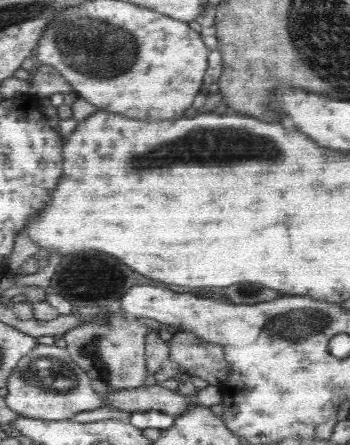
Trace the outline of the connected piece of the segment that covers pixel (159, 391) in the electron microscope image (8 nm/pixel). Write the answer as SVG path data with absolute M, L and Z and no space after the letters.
M157 383L132 390L115 391L113 395L103 397L103 406L128 412L155 409L175 417L189 409L189 398L173 385Z

